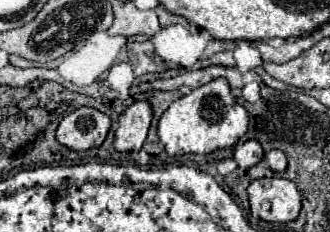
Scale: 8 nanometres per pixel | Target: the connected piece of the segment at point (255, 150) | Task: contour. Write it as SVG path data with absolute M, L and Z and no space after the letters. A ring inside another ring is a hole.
M248 140L234 148L234 160L238 162L238 168L250 168L250 166L258 164L262 160L262 156L264 156L264 150L262 150L260 142L256 142L256 140Z

